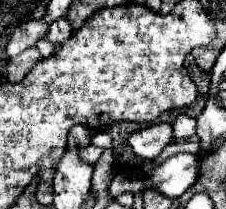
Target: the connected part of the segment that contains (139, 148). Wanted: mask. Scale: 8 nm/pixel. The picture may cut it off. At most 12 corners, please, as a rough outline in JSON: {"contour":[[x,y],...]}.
{"contour":[[151,124],[127,138],[133,152],[153,160],[171,142],[169,124]]}

